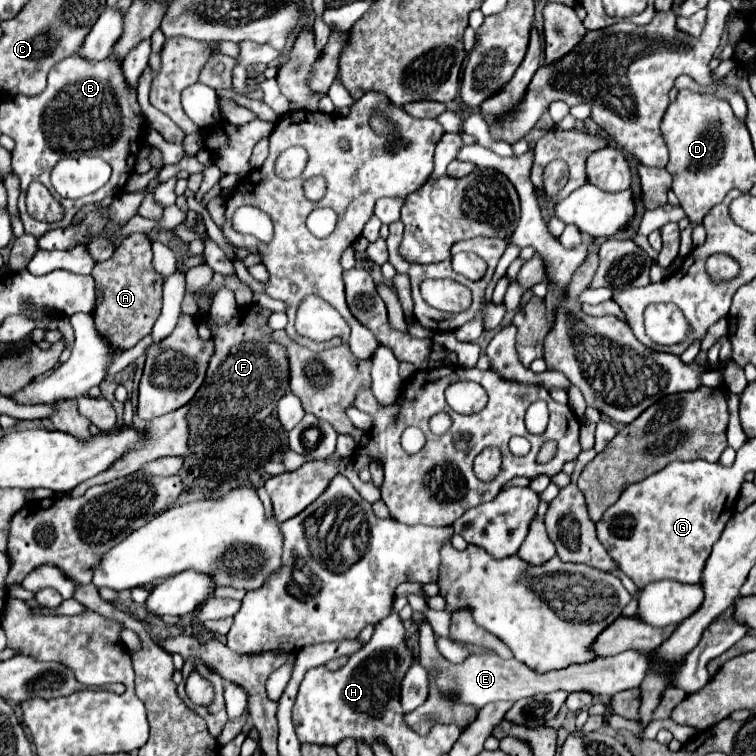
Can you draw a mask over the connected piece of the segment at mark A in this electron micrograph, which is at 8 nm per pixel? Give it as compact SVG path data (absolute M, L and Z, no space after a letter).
M146 236L124 238L110 260L94 266L92 276L96 280L96 288L102 292L102 300L94 308L98 332L108 338L110 344L116 344L116 348L134 348L146 334L152 332L152 326L158 320L162 308L164 278L156 274L152 266L150 240Z

